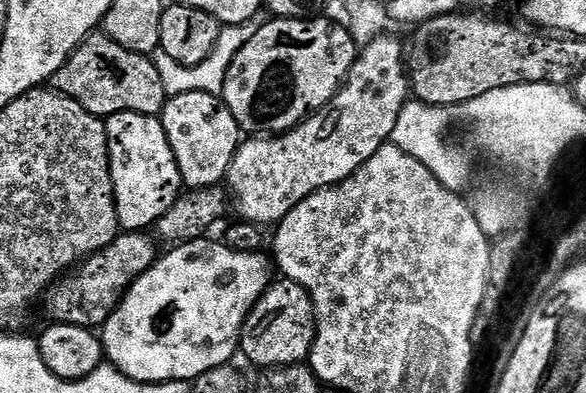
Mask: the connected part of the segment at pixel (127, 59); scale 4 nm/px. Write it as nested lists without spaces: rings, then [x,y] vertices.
[[[95,31],[67,59],[60,77],[71,85],[69,88],[75,94],[87,93],[92,100],[99,101],[108,112],[115,115],[127,111],[150,111],[155,108],[153,105],[165,99],[166,89],[162,86],[162,77],[157,67],[142,53],[145,52],[128,48],[105,32]]]

